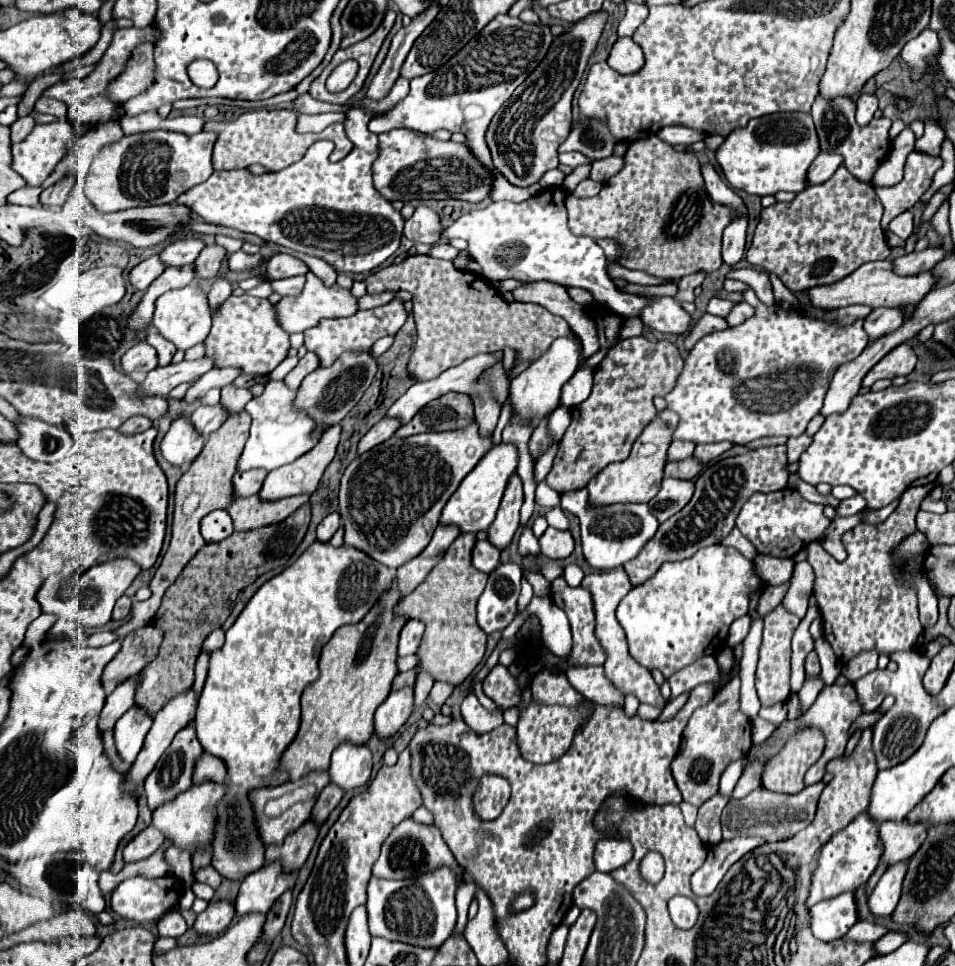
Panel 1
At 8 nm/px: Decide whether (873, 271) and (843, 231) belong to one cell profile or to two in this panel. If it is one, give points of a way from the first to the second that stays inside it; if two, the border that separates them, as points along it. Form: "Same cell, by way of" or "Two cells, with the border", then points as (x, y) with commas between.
Two cells, with the border (807, 291), (816, 286), (832, 285), (834, 282), (839, 282), (860, 268), (862, 264), (888, 259)

